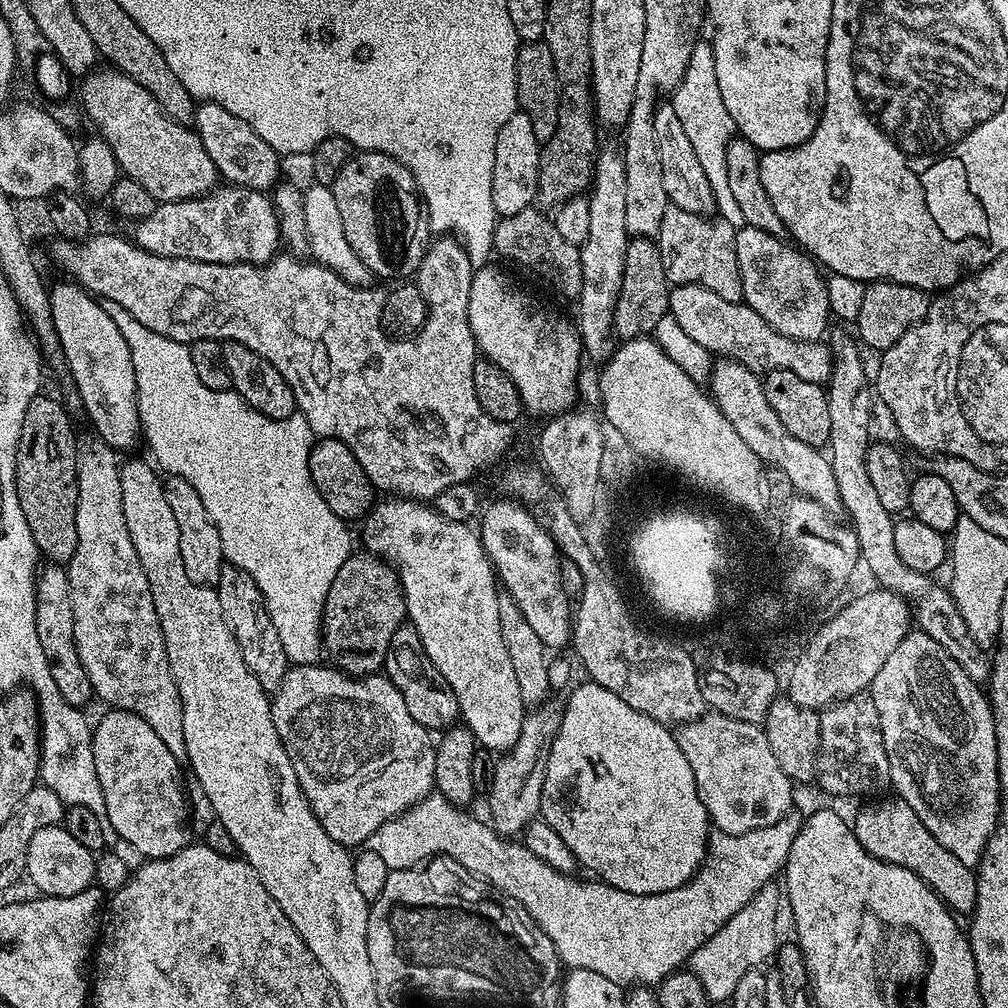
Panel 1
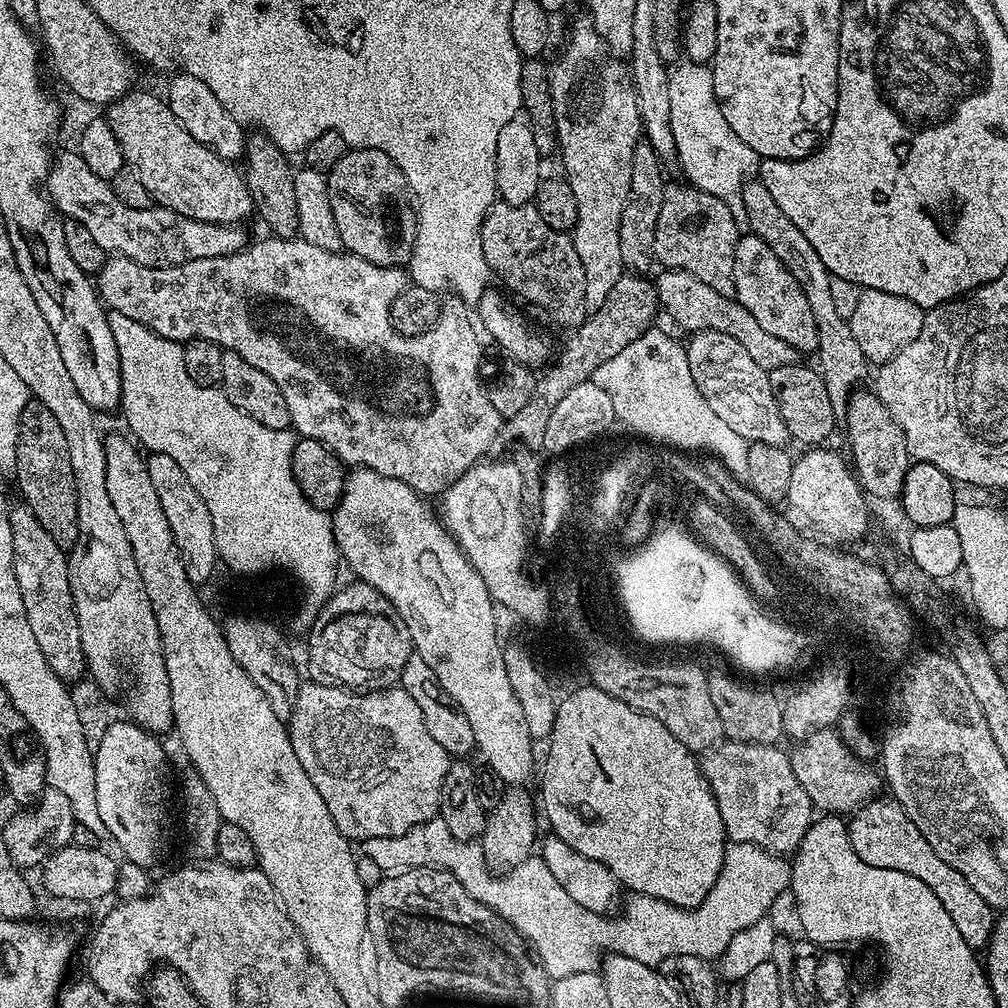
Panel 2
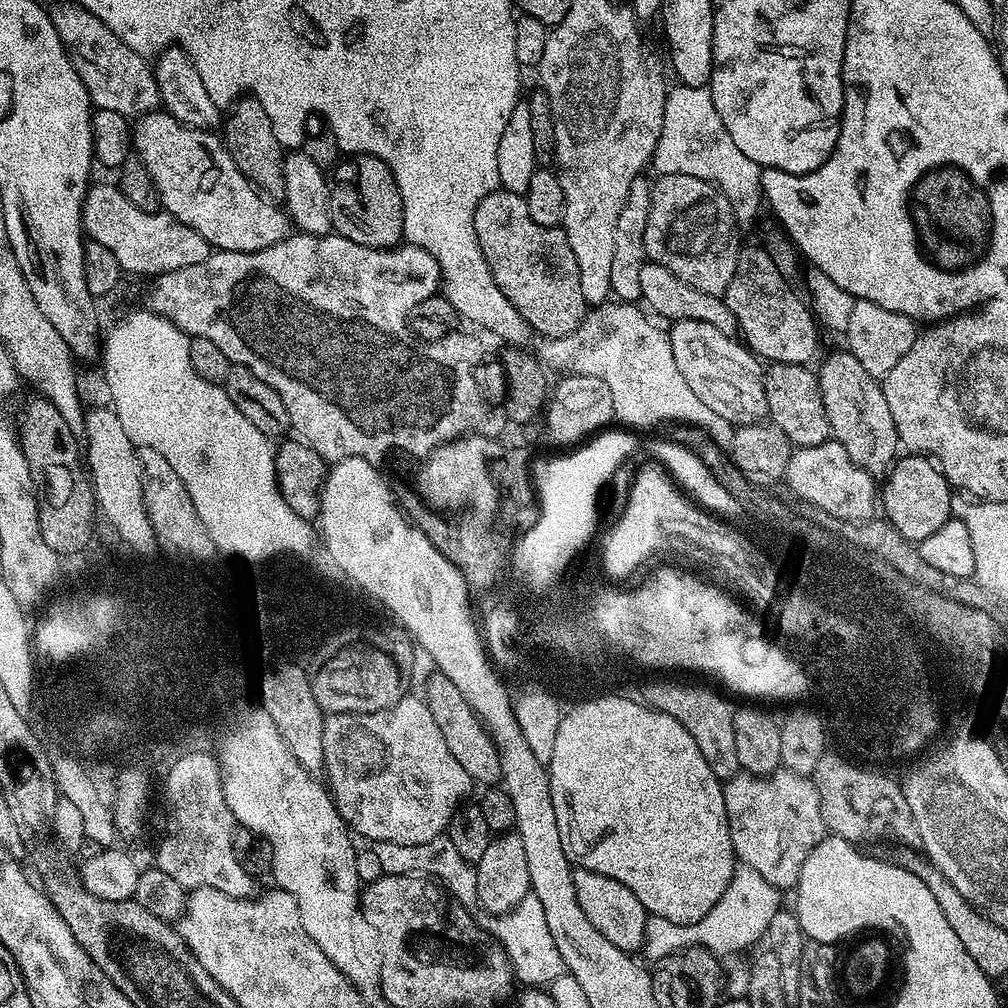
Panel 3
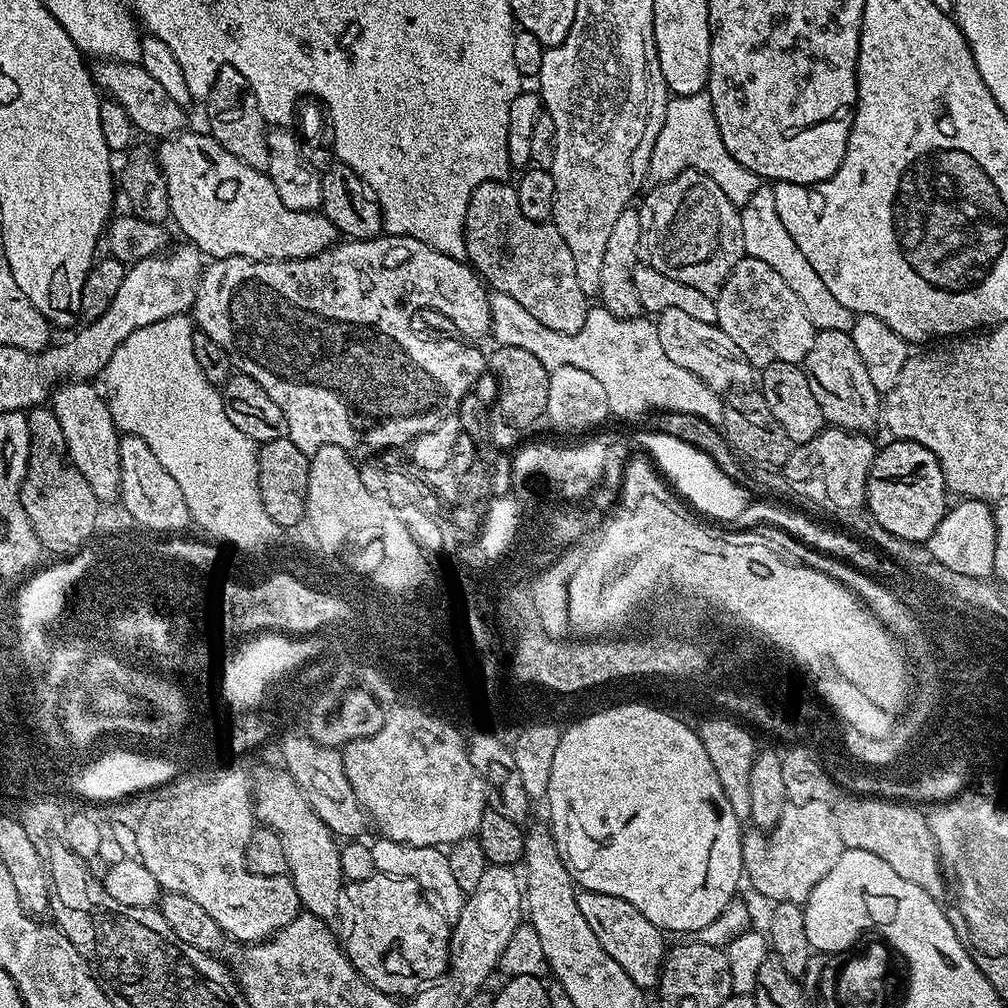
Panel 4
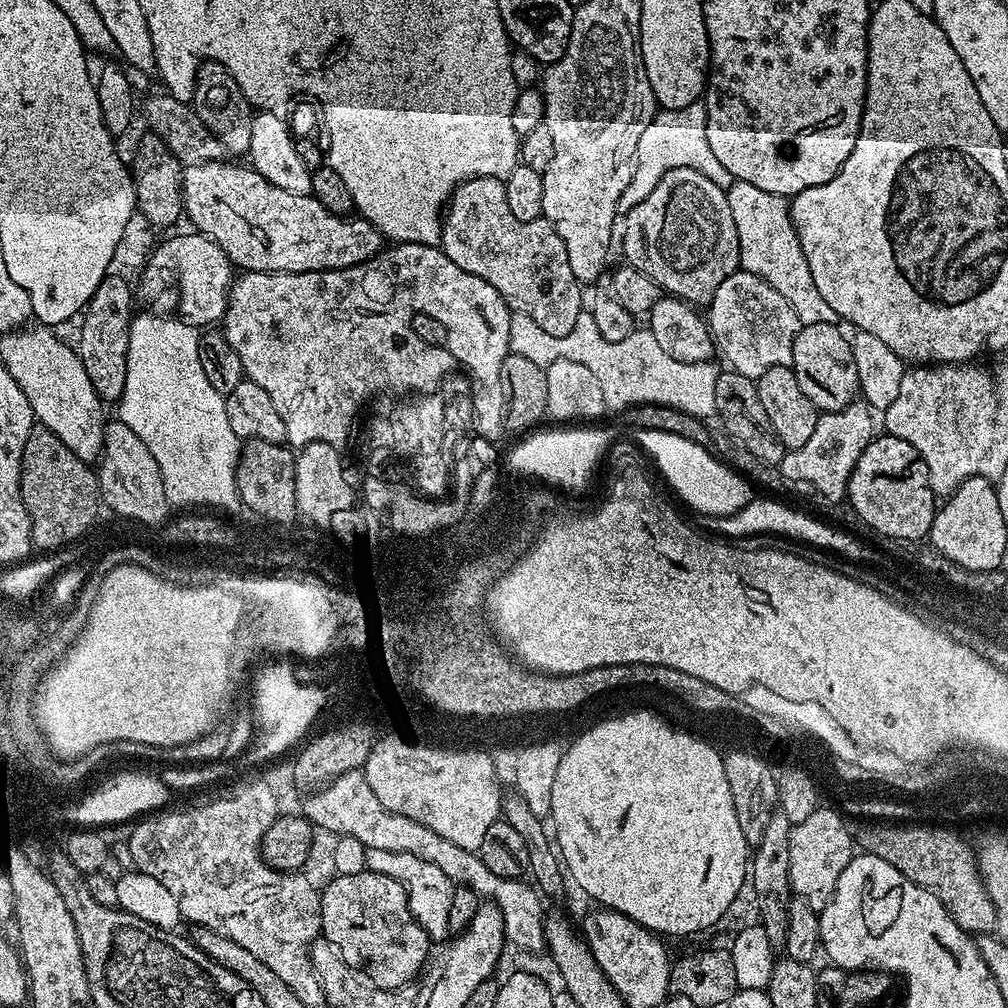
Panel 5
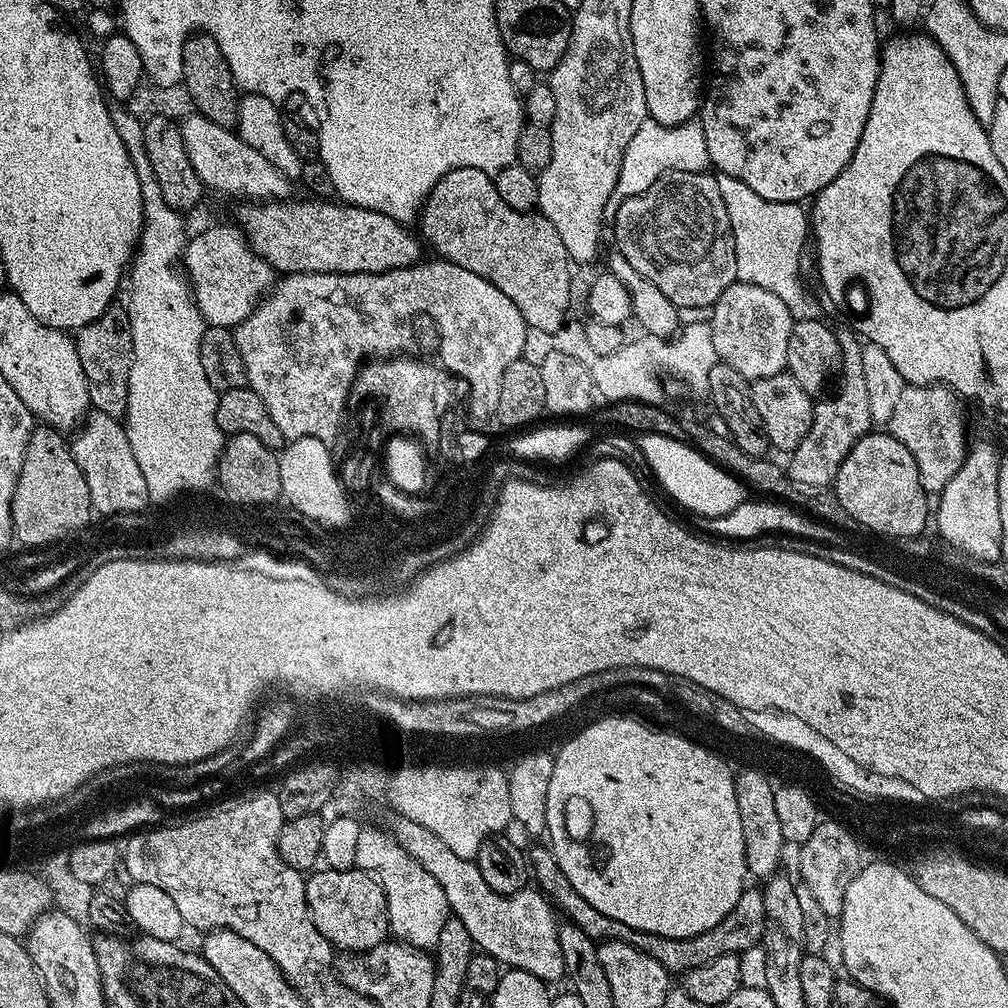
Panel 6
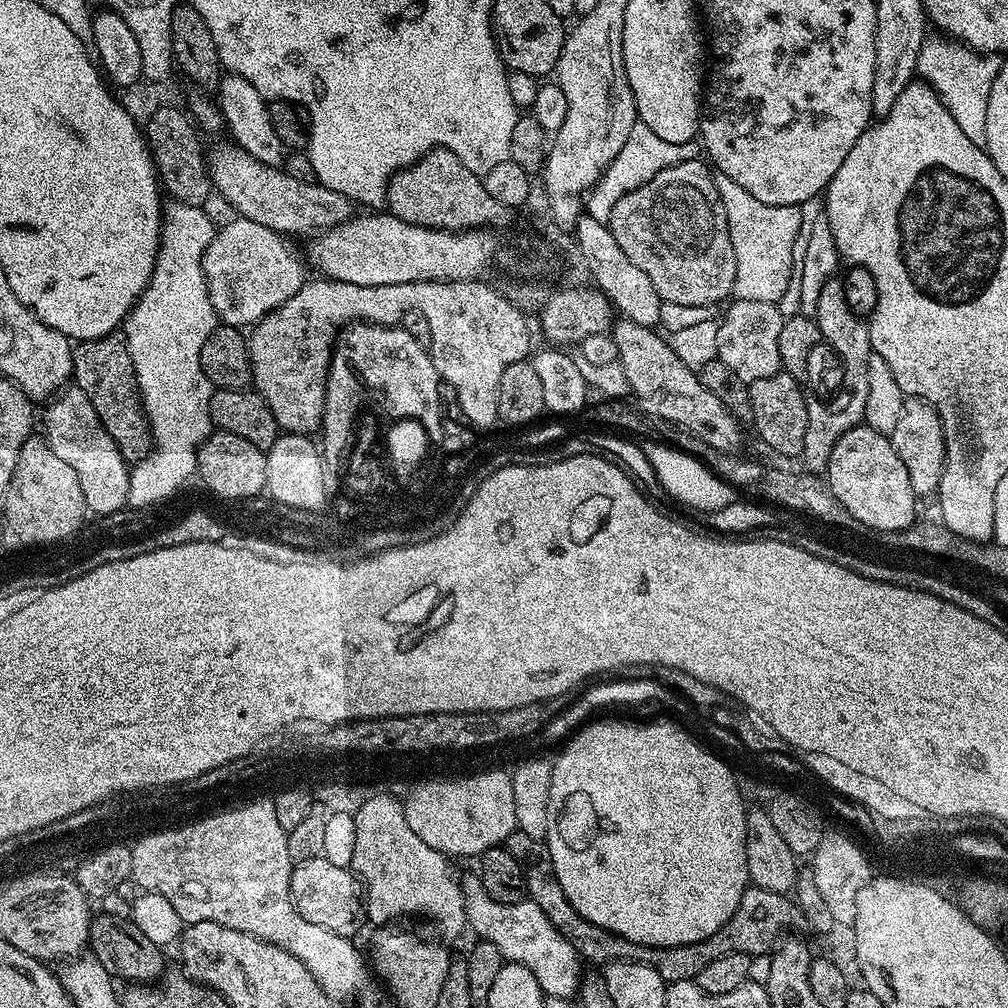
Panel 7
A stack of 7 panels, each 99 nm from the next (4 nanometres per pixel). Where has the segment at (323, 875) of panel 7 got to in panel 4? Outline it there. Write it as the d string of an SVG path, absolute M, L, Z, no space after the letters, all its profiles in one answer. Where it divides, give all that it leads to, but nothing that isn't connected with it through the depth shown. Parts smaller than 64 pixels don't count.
M377 874L362 882L345 883L340 892L339 943L345 956L360 971L365 980L393 998L408 998L417 990L437 980L448 971L448 958L452 947L452 929L449 921L425 900L419 886L410 878Z

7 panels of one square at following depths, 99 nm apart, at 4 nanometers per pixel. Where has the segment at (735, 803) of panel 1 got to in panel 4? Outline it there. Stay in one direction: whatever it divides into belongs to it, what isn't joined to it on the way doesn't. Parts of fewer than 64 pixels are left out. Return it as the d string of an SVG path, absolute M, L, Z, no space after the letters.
M828 802L817 804L785 804L782 814L778 818L775 828L771 829L770 835L764 830L745 831L742 839L742 858L744 859L744 876L768 899L768 902L781 904L782 902L794 902L803 906L810 898L814 886L830 874L834 862L843 854L845 847L841 836L838 834L838 826L834 826L836 817L833 805Z

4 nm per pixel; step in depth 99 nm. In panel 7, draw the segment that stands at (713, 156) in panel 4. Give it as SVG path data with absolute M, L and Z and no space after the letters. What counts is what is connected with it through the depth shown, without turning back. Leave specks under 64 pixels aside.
M637 122L634 130L630 130L630 138L626 138L626 146L622 146L619 160L612 160L610 166L600 175L592 191L586 197L586 214L590 218L595 218L597 222L608 223L610 214L614 210L614 202L618 198L623 198L625 194L630 194L630 190L638 190L654 174L666 170L670 166L678 166L687 160L695 160L698 156L698 148L695 143L679 144L678 142L665 142L658 138L650 126Z

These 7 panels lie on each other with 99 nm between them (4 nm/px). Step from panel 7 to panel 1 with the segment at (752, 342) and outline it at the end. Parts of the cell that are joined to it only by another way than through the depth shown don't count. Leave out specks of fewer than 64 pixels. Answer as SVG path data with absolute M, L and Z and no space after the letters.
M747 226L736 230L736 253L738 274L742 274L743 303L766 318L766 322L774 326L778 334L799 340L820 340L829 331L828 285L825 277L820 277L821 269L811 256L787 239Z

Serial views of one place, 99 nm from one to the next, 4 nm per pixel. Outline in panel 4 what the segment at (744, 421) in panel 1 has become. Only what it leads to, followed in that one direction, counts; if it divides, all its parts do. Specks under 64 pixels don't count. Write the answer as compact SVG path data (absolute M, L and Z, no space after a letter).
M666 310L659 313L654 323L658 330L658 338L662 341L662 350L666 350L670 362L682 366L682 370L693 372L706 386L710 386L710 390L717 394L728 394L751 385L748 384L751 380L753 383L754 369L746 354L742 354L742 350L734 346L734 341L716 323L698 322L682 310Z

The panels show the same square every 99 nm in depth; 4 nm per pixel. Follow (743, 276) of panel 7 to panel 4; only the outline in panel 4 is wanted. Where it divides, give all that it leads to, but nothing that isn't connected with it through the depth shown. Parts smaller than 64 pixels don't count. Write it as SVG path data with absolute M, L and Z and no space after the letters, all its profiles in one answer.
M762 186L754 190L754 198L750 198L750 202L746 202L740 208L740 221L742 222L744 255L758 258L758 262L766 262L766 266L771 266L784 279L786 286L790 286L790 290L798 294L798 302L806 306L806 318L810 318L812 325L821 332L826 330L852 331L857 317L856 313L846 310L846 306L842 306L842 302L838 302L838 298L830 294L826 282L822 282L814 266L806 262L806 257L802 255L802 250L798 250L794 238L790 238L786 226L782 226L782 218L778 218L771 187Z

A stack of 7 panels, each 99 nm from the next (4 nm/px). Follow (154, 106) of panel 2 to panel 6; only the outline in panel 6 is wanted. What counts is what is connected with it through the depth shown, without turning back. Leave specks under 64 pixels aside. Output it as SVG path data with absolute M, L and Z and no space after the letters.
M289 198L287 200L277 200L275 202L244 202L239 206L240 208L240 220L238 219L238 227L241 232L244 233L244 237L248 239L249 246L261 256L266 263L268 263L272 269L274 269L277 273L280 274L291 274L293 272L361 272L362 274L378 274L379 272L389 272L390 270L394 270L395 268L408 268L412 264L417 263L421 259L420 256L420 248L422 249L421 241L418 239L417 233L415 231L411 232L411 227L399 224L394 218L390 218L386 214L378 214L374 210L366 210L365 208L359 208L358 206L354 206L353 204L345 204L343 202L335 202L336 204L328 204L332 202L325 202L320 198L307 198L308 200L296 200L297 198Z

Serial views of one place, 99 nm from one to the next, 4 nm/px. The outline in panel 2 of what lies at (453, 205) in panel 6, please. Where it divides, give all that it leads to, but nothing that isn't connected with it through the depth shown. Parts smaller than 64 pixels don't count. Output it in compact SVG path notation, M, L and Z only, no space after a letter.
M535 203L522 206L493 204L484 216L480 233L489 273L495 279L497 276L513 297L521 296L563 330L574 330L588 319L586 270L582 270L582 258L578 258L578 250L574 250L569 233L554 230L542 222L542 214L538 214Z

